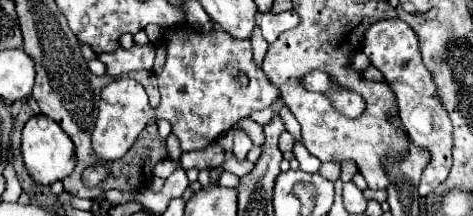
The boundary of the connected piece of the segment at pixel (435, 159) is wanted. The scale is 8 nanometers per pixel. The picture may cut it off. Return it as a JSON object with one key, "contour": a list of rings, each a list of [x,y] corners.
{"contour":[[[384,20],[376,22],[368,28],[364,42],[362,42],[362,52],[370,58],[372,66],[376,66],[384,80],[390,84],[398,98],[398,108],[400,108],[400,120],[410,136],[410,140],[418,146],[430,152],[430,162],[422,172],[420,180],[420,196],[430,194],[438,184],[442,184],[450,172],[452,166],[452,122],[440,104],[436,96],[436,86],[432,84],[430,72],[424,68],[422,58],[420,58],[420,44],[418,36],[414,30],[402,22],[402,20]]]}

